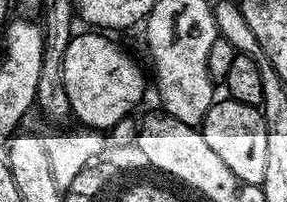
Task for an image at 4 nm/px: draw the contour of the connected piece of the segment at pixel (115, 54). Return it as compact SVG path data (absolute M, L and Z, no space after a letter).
M92 29L85 32L85 35L73 34L66 47L65 59L62 61L62 77L66 96L69 97L71 114L76 119L80 118L85 128L93 128L104 133L118 121L129 118L133 114L132 110L139 105L140 98L144 95L144 71L114 40L107 39L112 37Z

